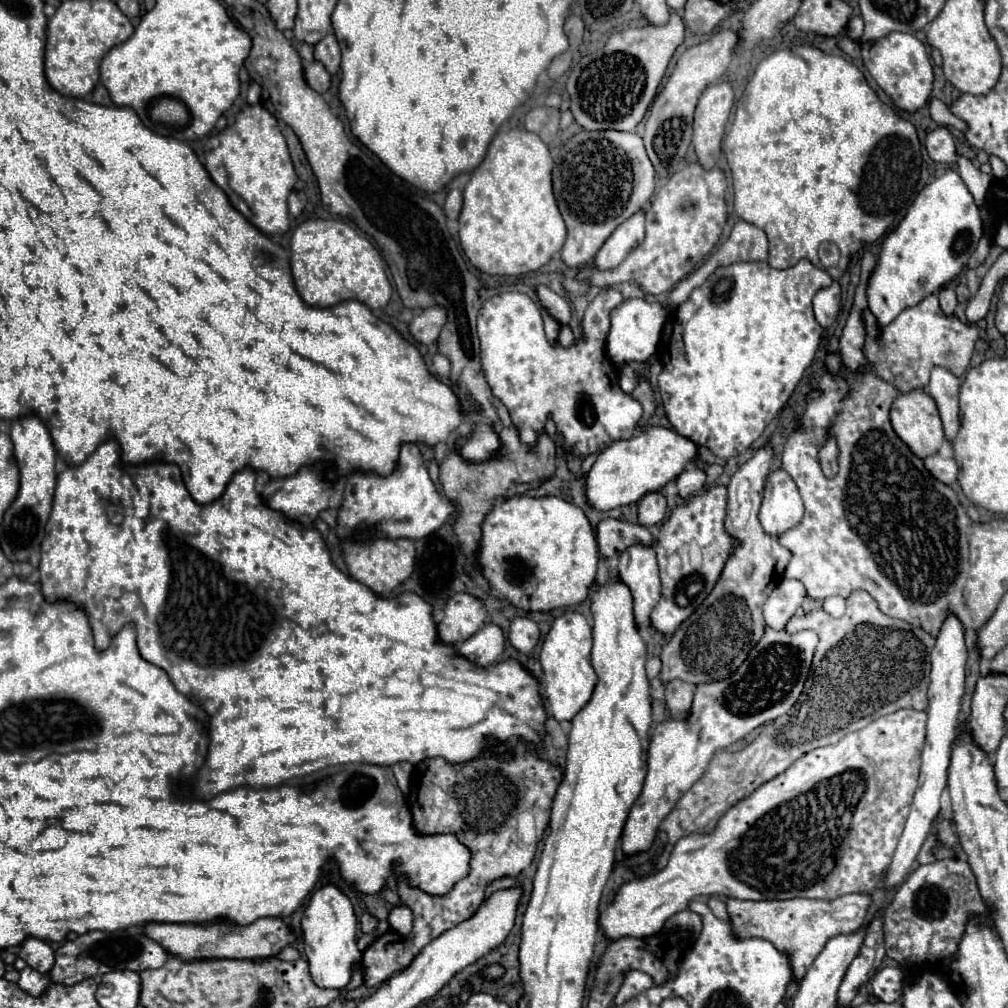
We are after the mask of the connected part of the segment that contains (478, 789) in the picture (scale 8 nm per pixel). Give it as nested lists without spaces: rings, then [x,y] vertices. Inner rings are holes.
[[[517,751],[511,761],[499,761],[493,755],[483,755],[463,765],[451,765],[445,759],[427,759],[415,765],[413,787],[407,797],[415,829],[427,835],[457,833],[459,841],[465,843],[473,853],[471,871],[445,897],[427,895],[415,887],[409,887],[405,879],[399,879],[399,897],[415,917],[413,931],[407,937],[399,937],[389,931],[363,951],[361,971],[363,983],[367,983],[367,987],[381,985],[393,973],[407,969],[425,945],[429,945],[447,929],[469,919],[481,905],[483,891],[491,881],[499,877],[517,877],[525,867],[531,865],[535,845],[525,845],[519,841],[517,815],[523,811],[533,813],[541,837],[549,823],[551,801],[561,779],[563,773],[559,767],[541,761],[529,751]]]

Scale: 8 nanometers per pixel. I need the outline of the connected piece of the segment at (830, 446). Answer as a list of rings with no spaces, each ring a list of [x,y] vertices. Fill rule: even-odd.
[[[829,439],[829,441],[821,447],[821,451],[819,451],[821,469],[823,469],[823,473],[825,473],[827,477],[833,477],[833,475],[837,473],[837,453],[839,453],[839,449],[837,449],[835,439]]]

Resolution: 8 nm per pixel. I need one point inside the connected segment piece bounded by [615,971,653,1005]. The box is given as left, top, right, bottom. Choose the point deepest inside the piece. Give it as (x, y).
(635, 982)

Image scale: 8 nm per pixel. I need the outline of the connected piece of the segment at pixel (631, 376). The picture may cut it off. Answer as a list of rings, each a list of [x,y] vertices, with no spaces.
[[[621,365],[621,389],[625,391],[625,393],[631,393],[637,385],[639,385],[639,377],[637,377],[637,373],[635,373],[635,369],[631,367],[631,365]]]

